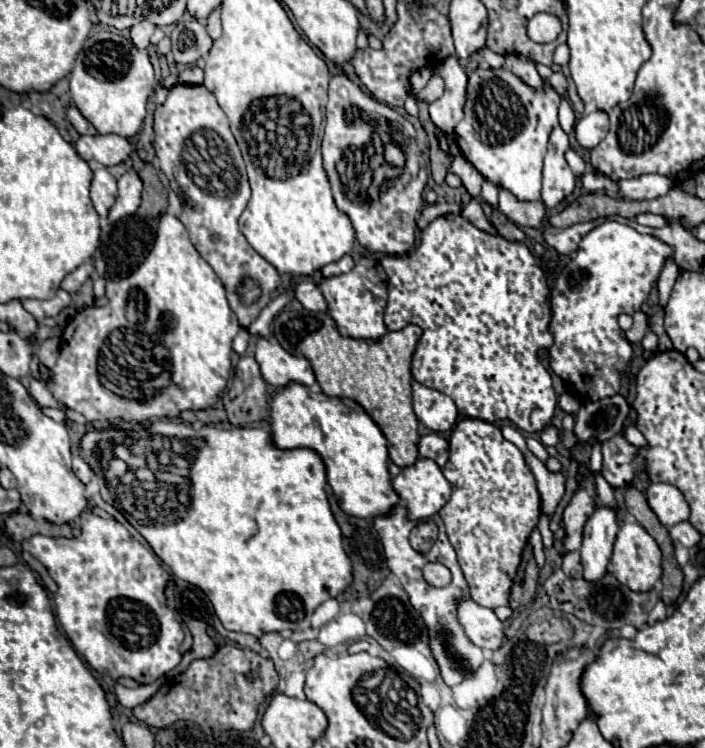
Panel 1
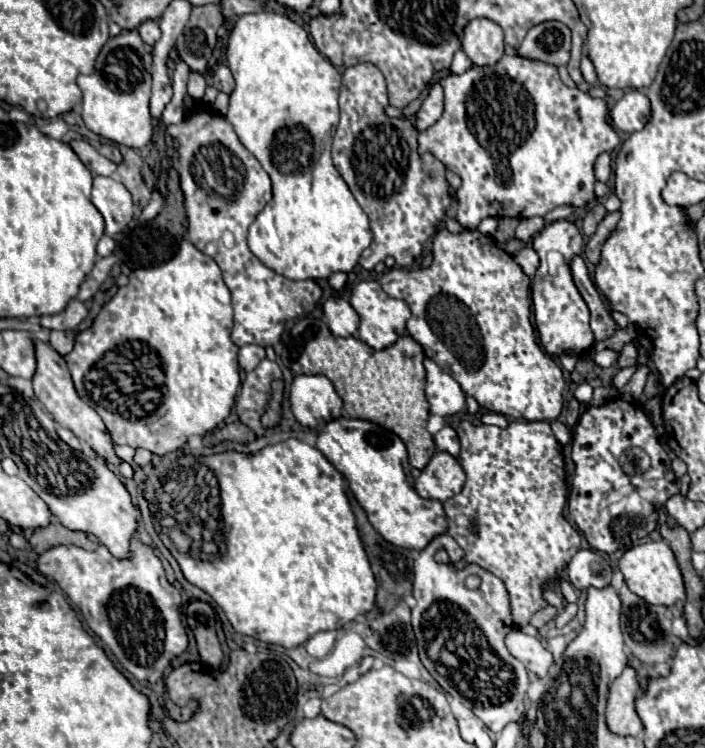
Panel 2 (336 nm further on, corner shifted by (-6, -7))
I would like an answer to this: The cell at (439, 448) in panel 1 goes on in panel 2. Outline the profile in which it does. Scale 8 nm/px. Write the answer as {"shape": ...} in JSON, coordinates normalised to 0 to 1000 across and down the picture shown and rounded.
{"shape":[[[638,568],[627,571],[627,574],[616,582],[616,592],[618,592],[621,603],[633,603],[633,606],[638,606],[638,608],[644,608],[644,611],[652,606],[650,582],[647,582],[647,576],[644,576]]]}

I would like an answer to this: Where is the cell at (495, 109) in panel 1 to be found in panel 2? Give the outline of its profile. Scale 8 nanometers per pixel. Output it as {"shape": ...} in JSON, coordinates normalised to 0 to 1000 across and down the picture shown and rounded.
{"shape":[[[715,74],[701,90],[670,90],[655,100],[633,100],[630,106],[624,106],[624,114],[630,119],[630,151],[627,156],[607,172],[596,175],[593,180],[593,197],[599,202],[610,202],[616,205],[638,229],[644,229],[647,234],[652,234],[655,239],[655,250],[650,253],[650,285],[647,293],[652,295],[655,303],[661,306],[675,306],[678,298],[689,290],[735,290],[735,293],[749,293],[749,290],[772,290],[777,282],[794,277],[794,274],[817,274],[826,277],[831,274],[837,266],[843,266],[843,229],[840,221],[845,215],[845,210],[857,202],[871,202],[879,191],[879,183],[874,178],[874,172],[868,170],[865,154],[862,154],[862,140],[857,132],[843,132],[834,124],[823,122],[823,119],[809,119],[803,116],[794,103],[791,103],[791,92],[780,84],[772,82],[760,82],[760,79],[746,79],[738,74]]]}

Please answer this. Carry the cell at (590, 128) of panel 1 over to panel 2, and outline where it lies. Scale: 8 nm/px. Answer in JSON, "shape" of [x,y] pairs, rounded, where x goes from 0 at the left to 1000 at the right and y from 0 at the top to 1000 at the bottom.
{"shape":[[[899,119],[868,143],[865,156],[877,175],[908,175],[922,162],[922,132],[911,122]]]}

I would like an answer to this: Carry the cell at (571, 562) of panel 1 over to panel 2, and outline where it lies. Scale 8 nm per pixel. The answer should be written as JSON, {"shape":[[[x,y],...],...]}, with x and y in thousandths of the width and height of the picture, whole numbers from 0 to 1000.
{"shape":[[[823,734],[803,758],[806,774],[814,787],[831,790],[837,785],[857,787],[868,777],[868,758],[854,739],[840,734]]]}

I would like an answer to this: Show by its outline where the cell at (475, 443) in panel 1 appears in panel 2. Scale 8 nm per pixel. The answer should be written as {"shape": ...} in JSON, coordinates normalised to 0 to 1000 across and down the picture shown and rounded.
{"shape":[[[652,563],[647,579],[655,595],[650,616],[661,630],[661,648],[650,662],[630,670],[638,699],[635,715],[658,734],[658,753],[675,753],[715,777],[723,793],[729,833],[743,838],[760,817],[774,811],[769,798],[772,782],[777,777],[789,779],[789,766],[797,763],[806,747],[823,734],[820,710],[797,689],[806,662],[797,595],[789,590],[777,563],[726,563],[718,574]]]}

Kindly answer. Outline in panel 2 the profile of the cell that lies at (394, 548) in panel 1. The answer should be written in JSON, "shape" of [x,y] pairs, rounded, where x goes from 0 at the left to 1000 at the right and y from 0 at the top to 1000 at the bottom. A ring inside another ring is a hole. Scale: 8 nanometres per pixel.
{"shape":[[[621,715],[587,750],[587,798],[593,809],[584,814],[584,838],[596,870],[596,884],[610,902],[647,937],[667,945],[692,975],[712,977],[723,964],[735,961],[743,945],[743,926],[749,924],[746,892],[723,876],[715,852],[735,838],[726,830],[721,790],[695,763],[664,755],[647,763],[638,755],[616,750],[616,739],[630,734],[641,750],[652,750],[658,737],[638,715]],[[678,769],[684,782],[672,790],[661,787],[658,774]]]}

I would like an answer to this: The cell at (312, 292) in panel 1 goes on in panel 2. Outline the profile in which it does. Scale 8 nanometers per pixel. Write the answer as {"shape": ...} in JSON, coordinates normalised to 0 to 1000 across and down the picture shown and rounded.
{"shape":[[[465,397],[457,408],[457,416],[460,416],[465,437],[474,448],[479,448],[479,451],[505,448],[508,434],[511,434],[511,424],[491,400]]]}

